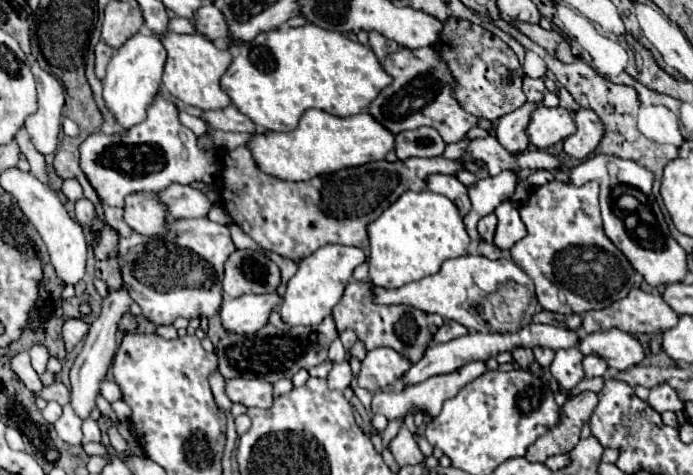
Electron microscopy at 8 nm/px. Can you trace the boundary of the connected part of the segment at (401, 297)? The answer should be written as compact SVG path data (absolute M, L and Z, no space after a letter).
M462 256L462 258L450 258L444 262L444 266L440 268L438 274L432 274L432 276L424 276L422 280L416 280L412 284L406 284L404 288L396 288L396 290L384 290L384 288L374 288L374 300L378 304L408 304L408 306L414 306L422 312L434 312L434 314L440 314L442 318L446 320L454 320L454 322L460 322L464 324L466 328L474 328L478 332L488 332L490 328L488 326L474 326L474 316L470 312L466 312L462 308L462 304L466 302L466 290L468 286L476 284L480 286L480 290L484 290L486 294L492 294L496 290L500 290L506 282L518 282L518 284L524 284L530 288L530 294L532 294L532 312L530 316L536 312L536 294L534 294L534 282L532 278L510 258L500 258L500 260L488 260L484 256Z

